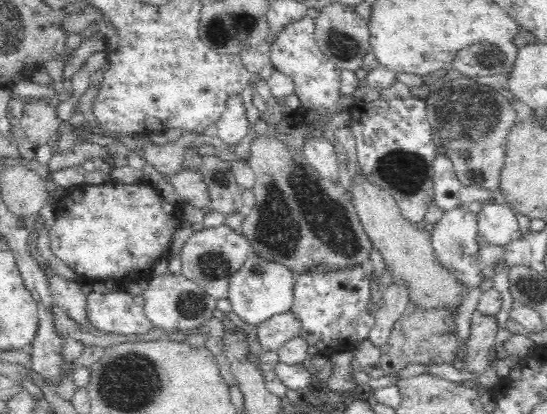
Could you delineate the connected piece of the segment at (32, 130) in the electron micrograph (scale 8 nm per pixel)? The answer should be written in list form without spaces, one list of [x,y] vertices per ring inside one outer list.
[[[35,98],[24,104],[20,118],[23,134],[35,149],[49,143],[61,121],[56,114],[56,106]]]

